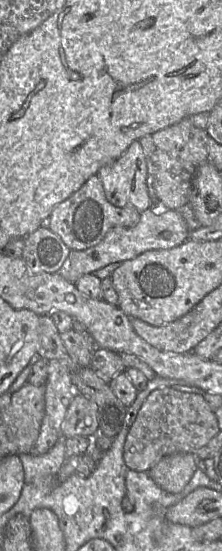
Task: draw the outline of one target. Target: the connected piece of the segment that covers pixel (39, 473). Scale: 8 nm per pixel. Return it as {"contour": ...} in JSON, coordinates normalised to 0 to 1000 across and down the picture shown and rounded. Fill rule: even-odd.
{"contour":[[[270,795],[216,820],[189,826],[135,822],[81,826],[104,842],[113,877],[144,877],[162,869],[198,869],[212,864],[257,864],[302,831],[288,799]]]}

